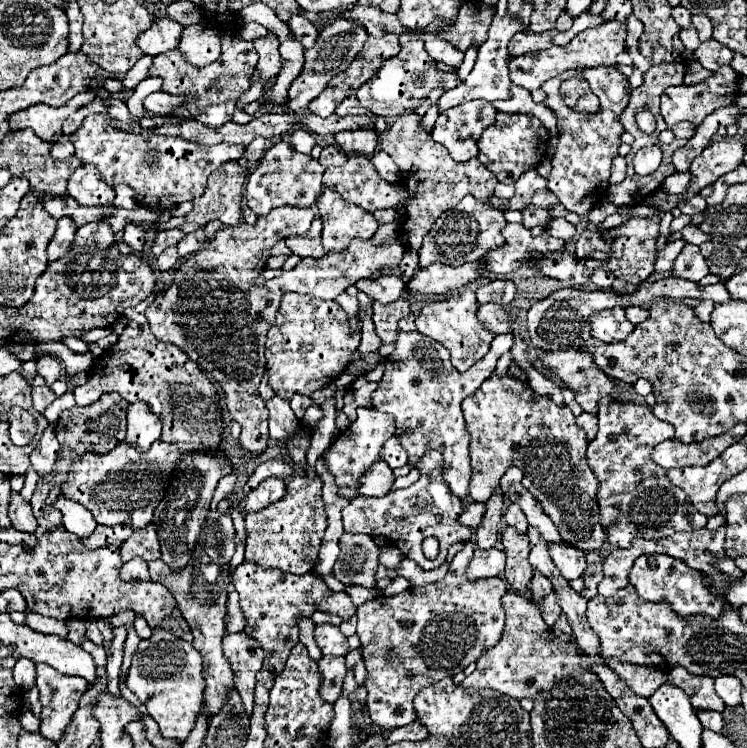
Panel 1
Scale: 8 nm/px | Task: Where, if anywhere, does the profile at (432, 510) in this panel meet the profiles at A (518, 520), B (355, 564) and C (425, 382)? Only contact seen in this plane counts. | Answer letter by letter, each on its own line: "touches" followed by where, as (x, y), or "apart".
A: apart
B: touches (359, 533)
C: touches (442, 472)

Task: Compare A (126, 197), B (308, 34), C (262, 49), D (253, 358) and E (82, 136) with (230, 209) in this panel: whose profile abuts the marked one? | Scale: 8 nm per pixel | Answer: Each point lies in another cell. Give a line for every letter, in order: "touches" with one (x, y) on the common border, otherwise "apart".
A: apart
B: apart
C: apart
D: touches (232, 225)
E: touches (210, 174)

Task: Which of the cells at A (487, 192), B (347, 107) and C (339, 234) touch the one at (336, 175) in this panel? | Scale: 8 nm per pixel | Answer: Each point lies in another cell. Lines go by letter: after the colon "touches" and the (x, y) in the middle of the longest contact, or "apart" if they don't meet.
A: touches (407, 192)
B: apart
C: touches (347, 201)

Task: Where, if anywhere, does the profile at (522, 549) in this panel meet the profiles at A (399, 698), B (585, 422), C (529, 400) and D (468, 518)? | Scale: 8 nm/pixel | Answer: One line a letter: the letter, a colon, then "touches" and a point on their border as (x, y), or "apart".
A: touches (505, 582)
B: apart
C: apart
D: apart

